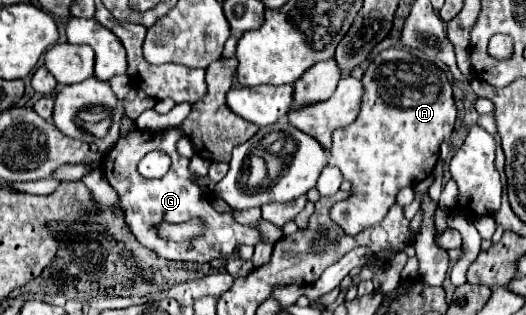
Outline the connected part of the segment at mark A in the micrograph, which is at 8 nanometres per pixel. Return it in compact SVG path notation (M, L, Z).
M402 48L380 52L370 62L362 84L362 110L350 126L334 132L330 148L330 166L340 168L344 180L352 182L352 196L330 208L330 220L350 236L380 224L402 188L416 186L432 174L438 148L452 134L456 120L446 72Z

